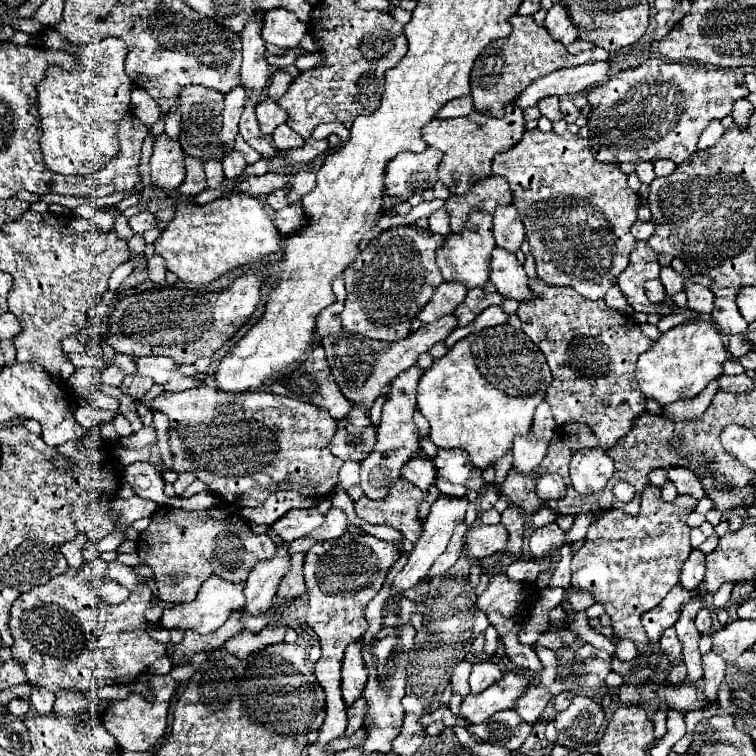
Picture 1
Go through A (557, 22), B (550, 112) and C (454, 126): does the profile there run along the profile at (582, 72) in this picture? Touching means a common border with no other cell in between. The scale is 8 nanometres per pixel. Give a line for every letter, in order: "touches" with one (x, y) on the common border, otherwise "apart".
A: apart
B: touches (547, 96)
C: touches (517, 106)

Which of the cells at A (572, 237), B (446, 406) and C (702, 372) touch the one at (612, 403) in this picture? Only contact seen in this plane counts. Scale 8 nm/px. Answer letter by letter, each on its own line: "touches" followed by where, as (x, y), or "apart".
A: touches (572, 288)
B: touches (544, 358)
C: touches (635, 368)

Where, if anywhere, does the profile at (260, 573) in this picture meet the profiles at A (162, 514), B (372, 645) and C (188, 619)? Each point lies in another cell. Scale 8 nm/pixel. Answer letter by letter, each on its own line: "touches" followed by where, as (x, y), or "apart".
A: touches (259, 562)
B: apart
C: touches (244, 596)

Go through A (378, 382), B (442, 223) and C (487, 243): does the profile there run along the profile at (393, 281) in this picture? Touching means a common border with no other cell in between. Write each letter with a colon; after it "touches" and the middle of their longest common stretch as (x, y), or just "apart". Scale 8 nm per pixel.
A: touches (375, 338)
B: touches (436, 232)
C: touches (435, 260)

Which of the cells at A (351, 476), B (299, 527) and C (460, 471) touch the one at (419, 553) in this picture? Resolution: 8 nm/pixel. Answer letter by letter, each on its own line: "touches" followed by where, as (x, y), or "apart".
A: apart
B: apart
C: touches (452, 496)

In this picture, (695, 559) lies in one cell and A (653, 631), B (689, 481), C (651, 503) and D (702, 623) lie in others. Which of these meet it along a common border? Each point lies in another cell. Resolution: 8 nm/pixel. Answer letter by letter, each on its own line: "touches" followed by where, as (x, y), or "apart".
A: touches (685, 588)
B: apart
C: touches (682, 565)
D: apart

